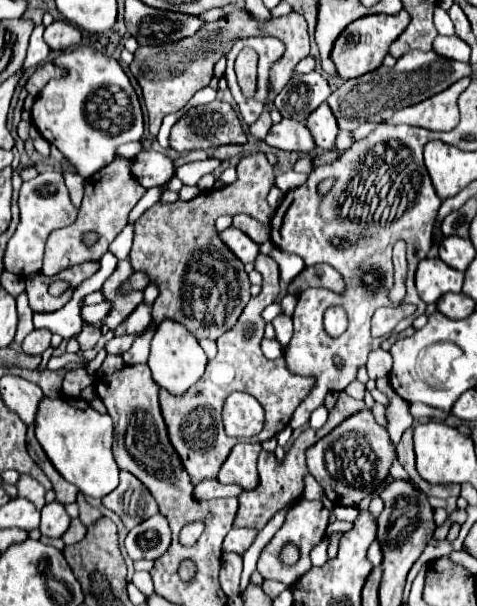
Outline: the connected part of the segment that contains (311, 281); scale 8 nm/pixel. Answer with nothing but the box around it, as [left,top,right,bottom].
[289,265,345,295]

